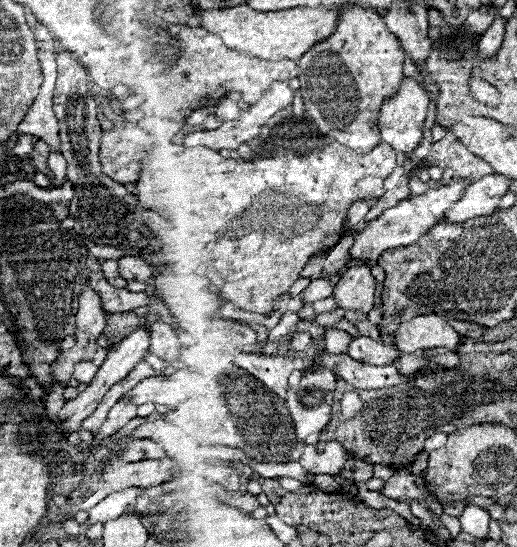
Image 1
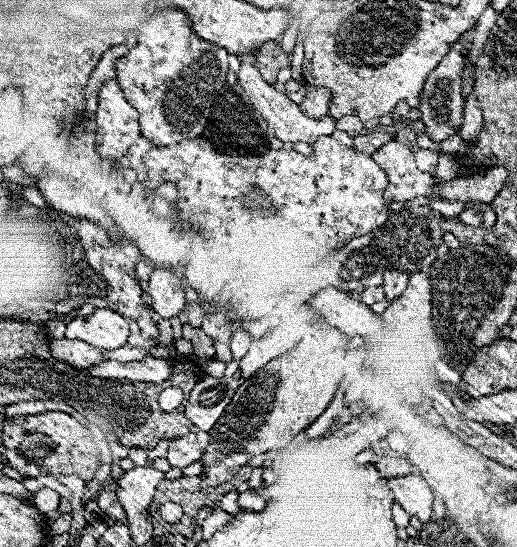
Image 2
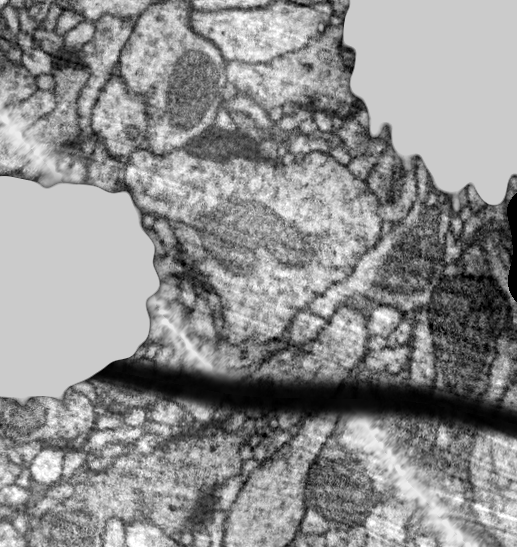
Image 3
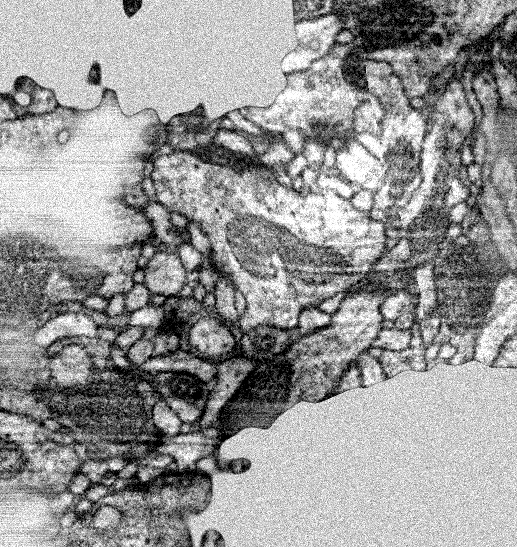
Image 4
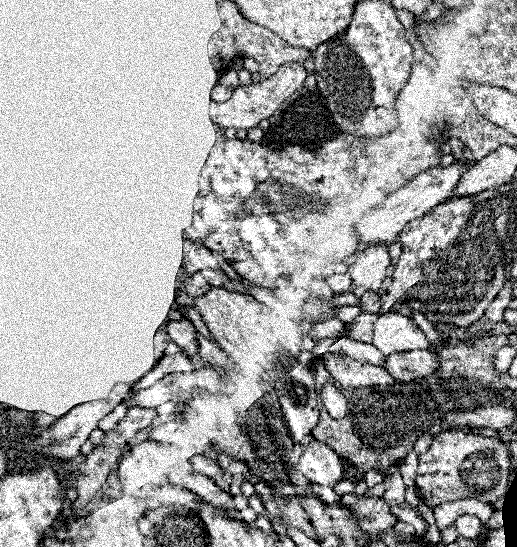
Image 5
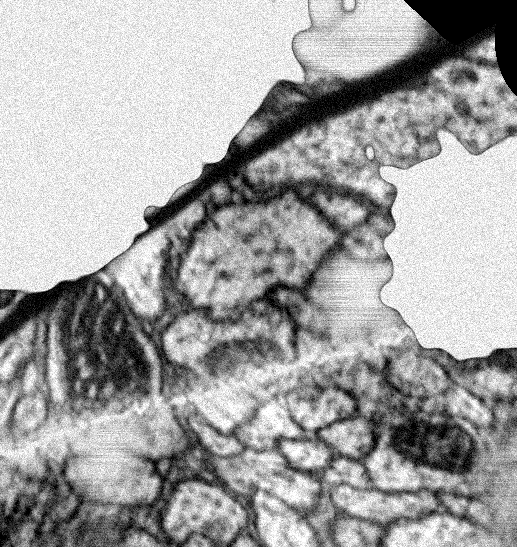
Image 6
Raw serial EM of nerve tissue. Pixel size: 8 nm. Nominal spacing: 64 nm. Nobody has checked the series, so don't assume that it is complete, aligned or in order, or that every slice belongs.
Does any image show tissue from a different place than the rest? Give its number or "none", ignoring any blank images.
6

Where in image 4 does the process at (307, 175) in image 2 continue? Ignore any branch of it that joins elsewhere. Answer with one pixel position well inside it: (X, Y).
(283, 252)

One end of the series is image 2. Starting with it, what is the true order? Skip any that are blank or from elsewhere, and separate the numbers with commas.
2, 5, 1, 3, 4

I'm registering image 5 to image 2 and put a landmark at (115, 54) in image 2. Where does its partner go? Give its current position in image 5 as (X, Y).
(412, 45)

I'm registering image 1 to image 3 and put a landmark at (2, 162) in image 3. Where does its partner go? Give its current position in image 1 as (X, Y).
(508, 159)

